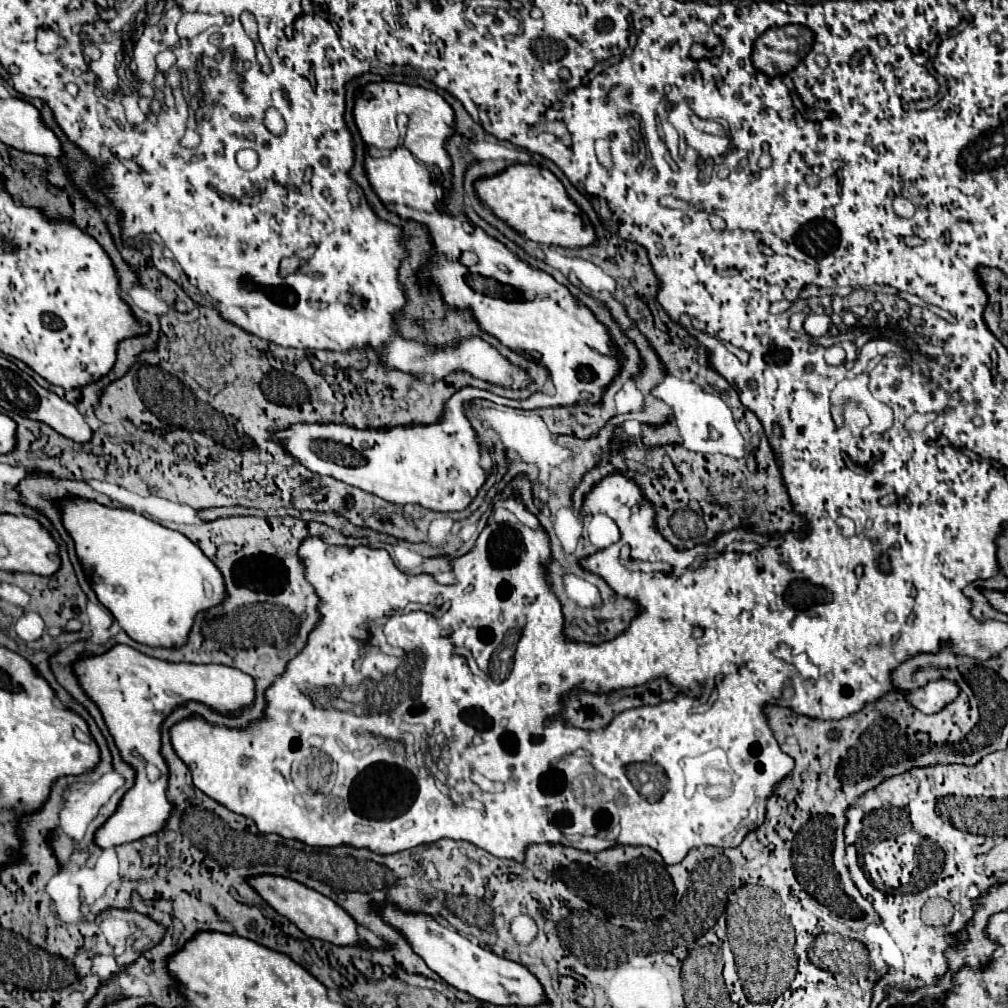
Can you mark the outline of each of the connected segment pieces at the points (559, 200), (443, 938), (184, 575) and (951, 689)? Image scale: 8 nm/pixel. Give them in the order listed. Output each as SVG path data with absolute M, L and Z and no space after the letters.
M512 165L500 175L476 181L478 197L512 229L538 245L588 247L598 241L594 227L580 207L570 199L560 179L538 165Z
M382 909L384 921L396 925L416 949L416 953L426 961L426 965L438 973L452 987L470 993L480 1001L488 1001L492 1005L518 1005L518 1007L534 1007L548 1001L542 983L520 963L494 955L490 949L482 949L470 939L462 937L454 929L440 925L432 917L424 917L424 913L400 917L400 913L392 913L392 909Z
M86 499L62 501L62 513L64 527L76 543L78 557L90 569L94 567L92 587L98 595L98 601L114 615L120 629L126 631L136 643L178 649L188 641L196 615L224 603L226 585L220 569L186 535L168 529L132 509L112 509Z
M936 679L936 681L928 681L924 687L902 691L906 703L910 703L912 707L920 709L926 715L942 711L948 703L952 703L958 697L958 693L960 693L958 683L950 679Z

